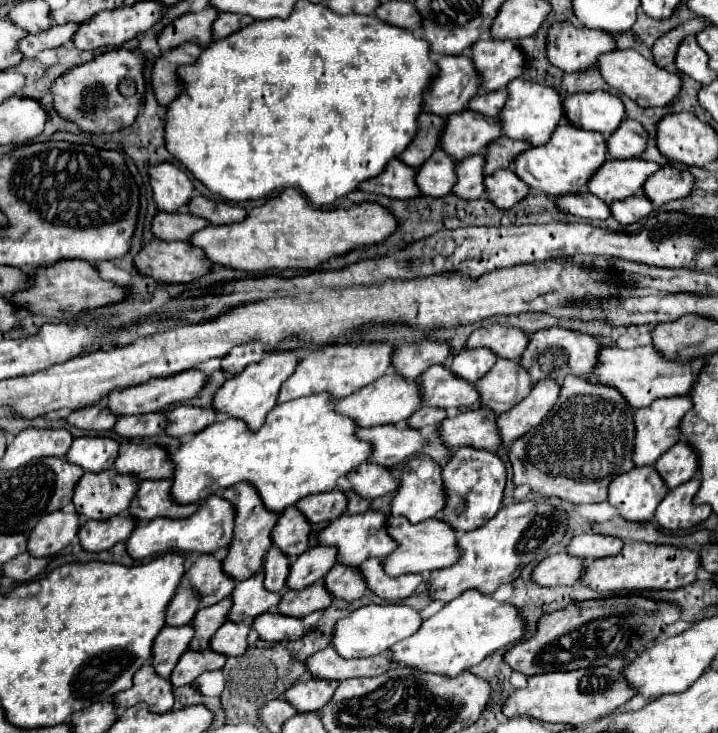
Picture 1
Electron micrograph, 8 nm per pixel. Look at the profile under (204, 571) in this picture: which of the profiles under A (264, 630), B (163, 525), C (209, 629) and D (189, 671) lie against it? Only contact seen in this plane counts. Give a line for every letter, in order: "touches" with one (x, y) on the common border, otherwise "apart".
A: apart
B: touches (208, 554)
C: touches (216, 602)
D: apart

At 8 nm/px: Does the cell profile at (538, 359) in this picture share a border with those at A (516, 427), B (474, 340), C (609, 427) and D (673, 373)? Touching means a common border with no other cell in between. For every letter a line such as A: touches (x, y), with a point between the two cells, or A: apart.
A: touches (547, 378)
B: touches (524, 348)
C: touches (572, 374)
D: touches (595, 363)

